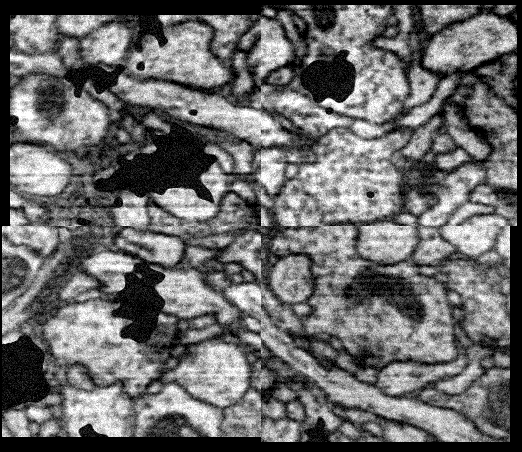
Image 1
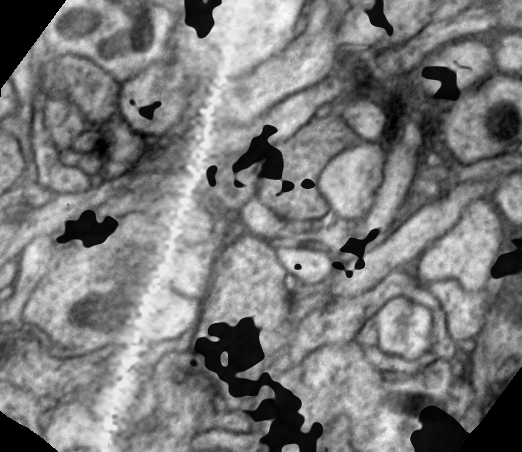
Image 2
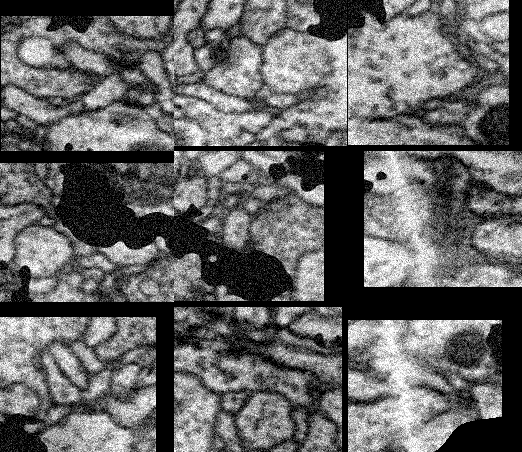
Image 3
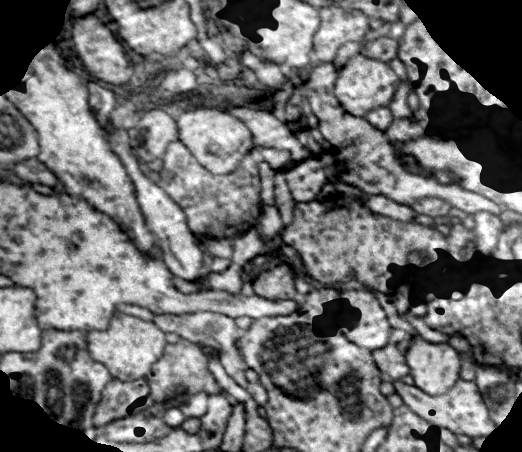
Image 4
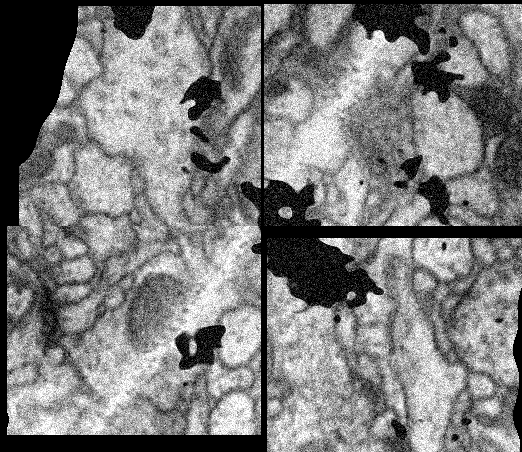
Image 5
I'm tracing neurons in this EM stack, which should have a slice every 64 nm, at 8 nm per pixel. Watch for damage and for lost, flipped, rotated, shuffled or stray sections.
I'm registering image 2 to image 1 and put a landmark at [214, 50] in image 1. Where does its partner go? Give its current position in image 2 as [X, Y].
[451, 284]

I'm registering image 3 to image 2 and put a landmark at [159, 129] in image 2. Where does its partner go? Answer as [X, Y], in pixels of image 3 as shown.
[277, 88]

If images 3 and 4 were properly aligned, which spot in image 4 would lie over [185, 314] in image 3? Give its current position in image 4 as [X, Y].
[360, 215]

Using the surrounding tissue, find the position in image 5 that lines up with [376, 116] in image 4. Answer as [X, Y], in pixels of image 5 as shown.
[423, 276]

